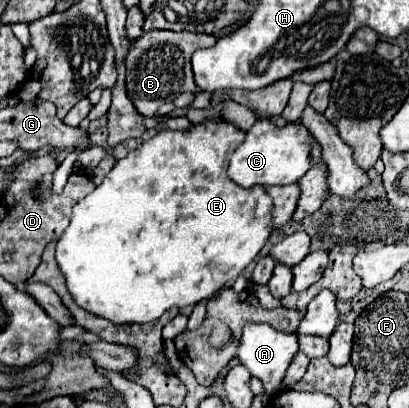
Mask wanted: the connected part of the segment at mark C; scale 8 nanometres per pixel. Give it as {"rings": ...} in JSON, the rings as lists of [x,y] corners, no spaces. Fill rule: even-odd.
{"rings":[[[257,120],[251,130],[247,130],[245,142],[235,150],[229,160],[229,178],[243,188],[261,184],[261,186],[275,186],[275,184],[295,184],[305,172],[311,168],[311,148],[315,144],[315,136],[303,124],[285,124],[275,126],[269,120]]]}

